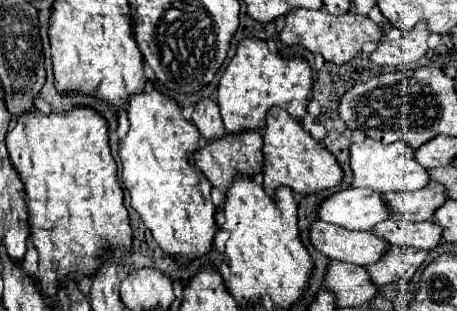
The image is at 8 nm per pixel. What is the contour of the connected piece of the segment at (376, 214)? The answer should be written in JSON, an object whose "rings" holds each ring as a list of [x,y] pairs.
{"rings":[[[344,189],[326,197],[318,209],[318,219],[346,227],[350,231],[372,231],[376,223],[388,219],[382,195],[372,189]]]}

